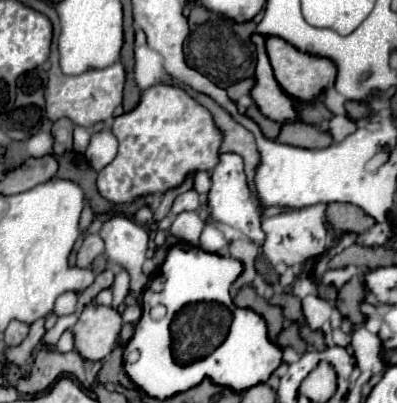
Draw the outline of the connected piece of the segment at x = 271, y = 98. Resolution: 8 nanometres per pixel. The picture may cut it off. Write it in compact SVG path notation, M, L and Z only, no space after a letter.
M253 35L251 37L257 45L257 67L255 67L255 85L251 89L251 97L255 101L255 105L259 107L259 111L277 121L277 123L287 123L293 121L297 117L293 101L289 95L283 93L283 89L279 87L279 83L273 77L273 69L269 65L269 57L265 53L265 37L263 35Z

